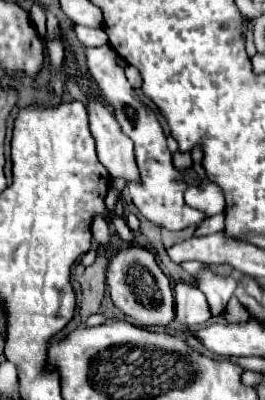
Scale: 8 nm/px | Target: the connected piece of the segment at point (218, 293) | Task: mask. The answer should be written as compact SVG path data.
M185 261L181 263L181 267L195 279L197 287L207 297L211 313L219 315L235 291L235 279L231 275L217 275L215 271L209 271L207 263Z

